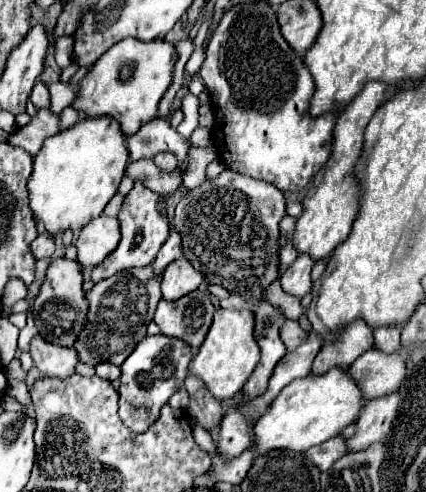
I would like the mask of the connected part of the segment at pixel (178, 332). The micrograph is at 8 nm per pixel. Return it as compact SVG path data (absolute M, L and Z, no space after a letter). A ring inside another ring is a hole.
M195 290L177 302L161 300L153 320L159 326L161 334L187 342L193 354L197 354L213 322L213 314L215 306L211 304L209 294Z

